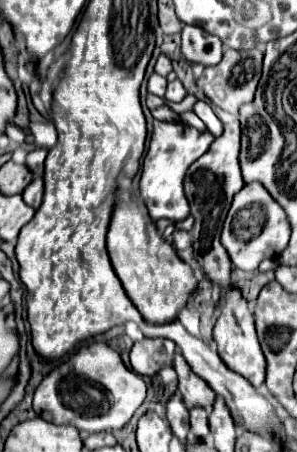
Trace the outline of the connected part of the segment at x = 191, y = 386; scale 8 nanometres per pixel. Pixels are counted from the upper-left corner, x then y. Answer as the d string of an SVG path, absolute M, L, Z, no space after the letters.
M178 351L174 353L174 369L178 373L178 391L182 393L186 407L206 407L210 411L216 393L190 369L186 359Z

